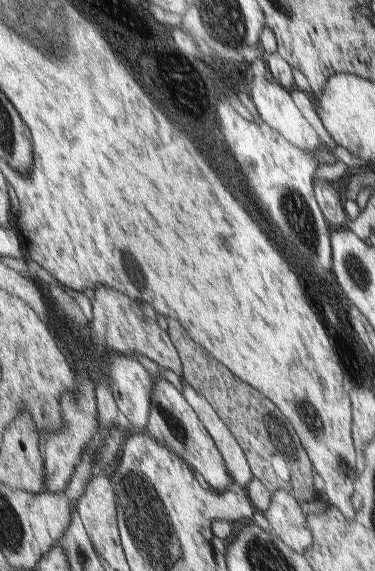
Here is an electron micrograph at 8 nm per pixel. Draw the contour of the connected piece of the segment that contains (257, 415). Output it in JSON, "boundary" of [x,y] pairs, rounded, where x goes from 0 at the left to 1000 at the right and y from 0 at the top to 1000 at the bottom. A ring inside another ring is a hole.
{"boundary":[[[445,557],[445,564],[448,587],[485,634],[485,665],[557,702],[563,715],[579,722],[595,743],[627,764],[632,778],[637,781],[643,778],[643,786],[653,795],[653,804],[659,804],[659,736],[701,736],[723,718],[733,718],[733,711],[717,704],[717,697],[707,697],[696,687],[685,687],[669,674],[635,664],[600,639],[573,630],[547,609],[525,606],[520,597],[499,588],[488,571],[472,560]]]}

